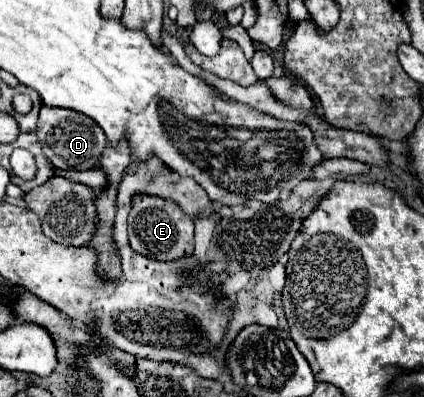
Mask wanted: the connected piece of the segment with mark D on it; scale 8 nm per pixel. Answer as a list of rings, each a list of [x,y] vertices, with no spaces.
[[[40,108],[38,118],[38,140],[42,144],[48,160],[60,170],[90,170],[100,166],[102,150],[106,148],[106,136],[102,128],[80,112],[64,110],[64,108]]]

